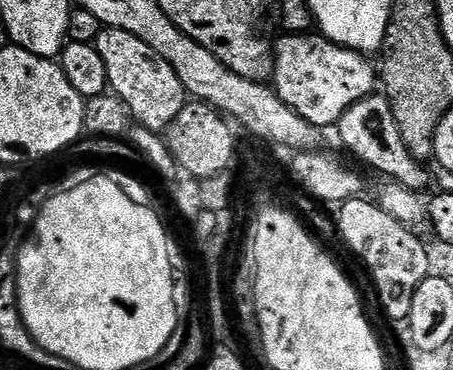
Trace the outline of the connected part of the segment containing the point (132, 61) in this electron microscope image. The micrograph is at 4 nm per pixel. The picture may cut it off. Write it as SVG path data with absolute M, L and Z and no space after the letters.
M103 27L93 45L108 69L109 90L124 101L133 122L152 132L165 132L172 121L180 117L180 109L184 109L188 102L184 85L180 77L176 77L176 69L172 69L172 65L168 65L168 61L164 61L156 49L144 45L140 37L124 29Z

